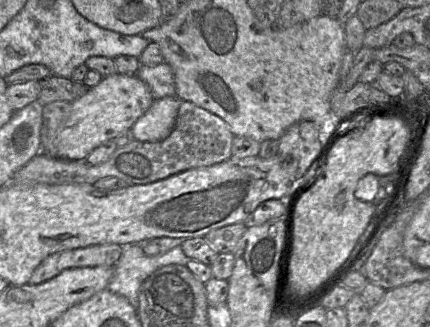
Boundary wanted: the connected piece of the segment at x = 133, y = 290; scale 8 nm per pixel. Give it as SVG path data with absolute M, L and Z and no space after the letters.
M133 243L123 244L121 248L121 256L114 265L114 275L107 288L125 297L136 310L140 286L153 272L170 264L186 265L192 261L181 246L158 255L147 255Z

